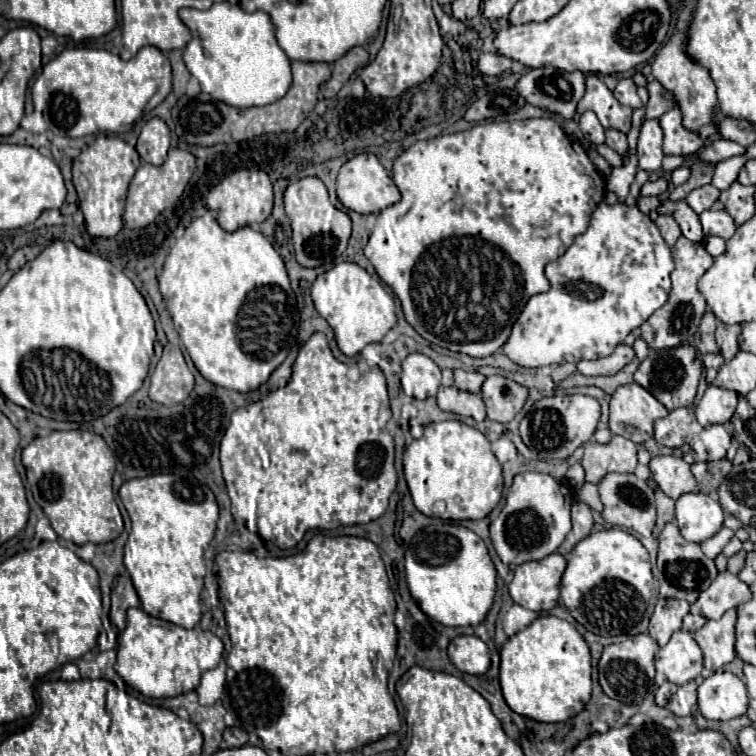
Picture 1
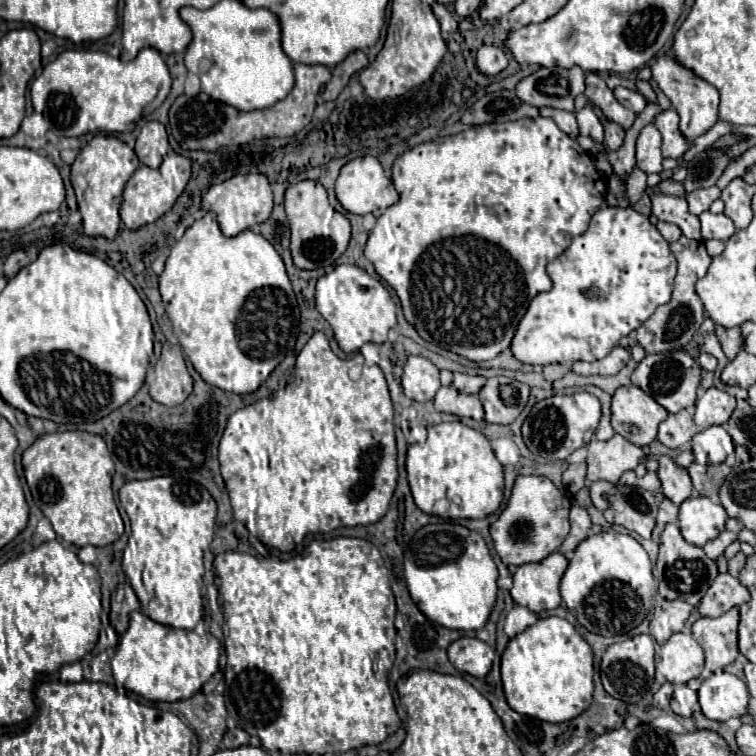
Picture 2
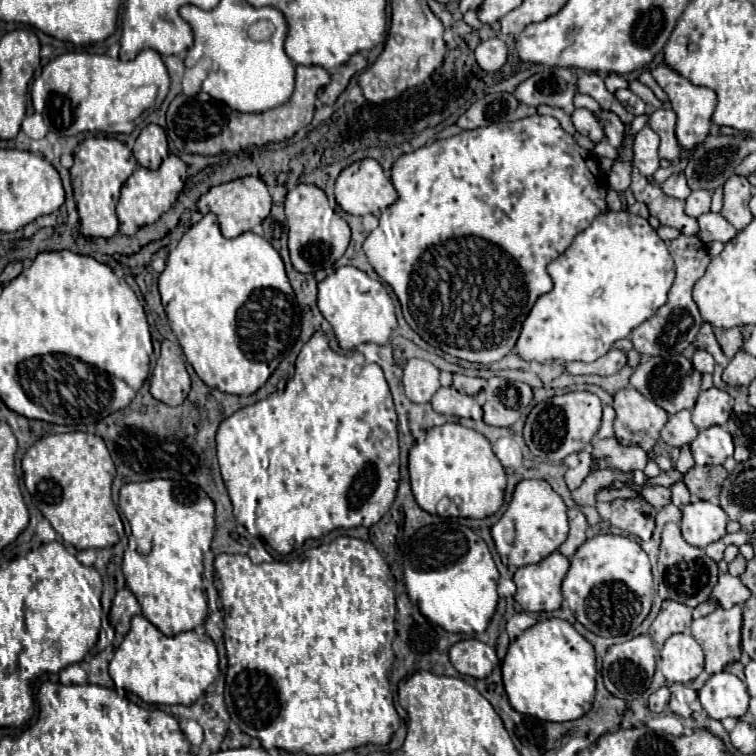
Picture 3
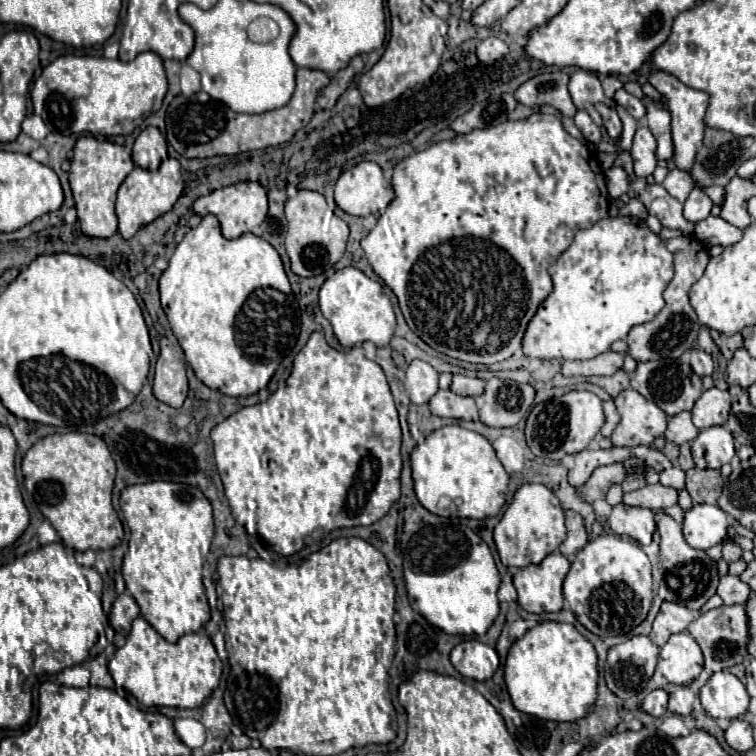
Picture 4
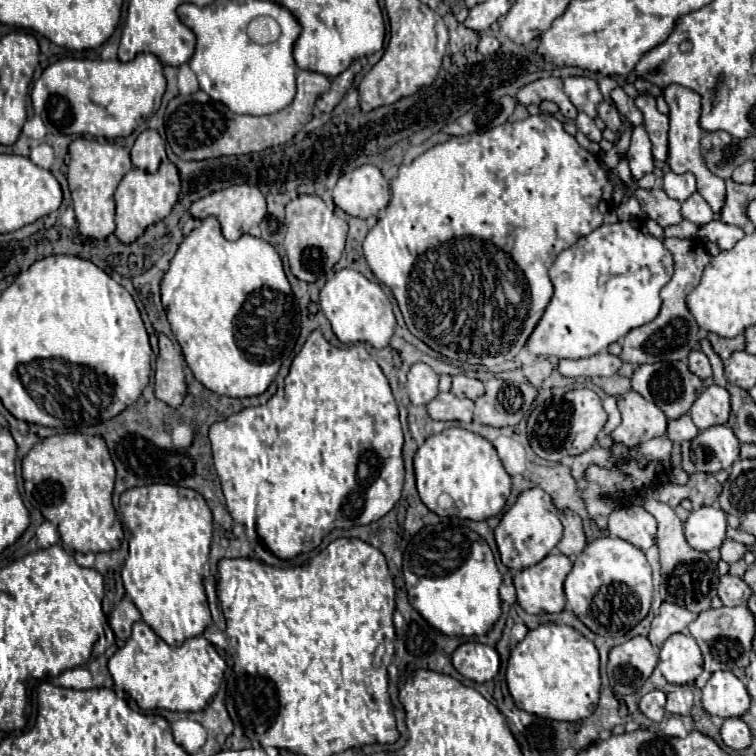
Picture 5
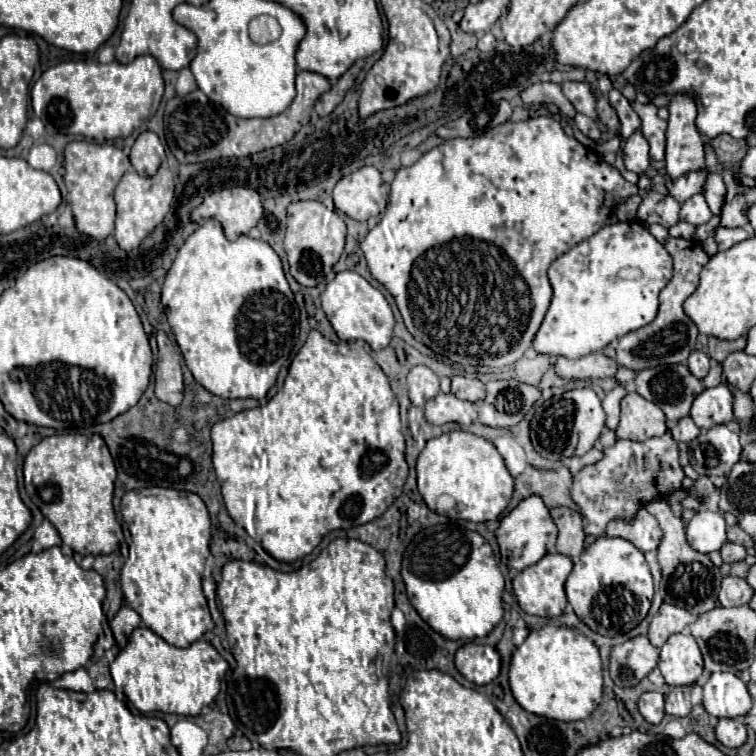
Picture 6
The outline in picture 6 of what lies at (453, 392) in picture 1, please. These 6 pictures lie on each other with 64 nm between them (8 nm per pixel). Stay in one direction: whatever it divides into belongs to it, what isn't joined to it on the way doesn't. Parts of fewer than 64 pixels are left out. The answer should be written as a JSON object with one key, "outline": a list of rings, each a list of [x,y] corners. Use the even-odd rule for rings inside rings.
{"outline":[[[438,394],[426,404],[426,418],[430,424],[458,422],[468,426],[472,422],[472,412],[474,404],[458,400],[454,394]]]}

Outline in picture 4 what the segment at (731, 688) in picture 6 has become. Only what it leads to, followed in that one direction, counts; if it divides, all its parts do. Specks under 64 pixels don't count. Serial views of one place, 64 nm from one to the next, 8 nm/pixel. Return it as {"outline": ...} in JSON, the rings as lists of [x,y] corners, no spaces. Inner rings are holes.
{"outline":[[[722,670],[712,674],[712,678],[702,686],[700,700],[712,718],[734,720],[746,714],[750,696],[746,686],[734,674]]]}

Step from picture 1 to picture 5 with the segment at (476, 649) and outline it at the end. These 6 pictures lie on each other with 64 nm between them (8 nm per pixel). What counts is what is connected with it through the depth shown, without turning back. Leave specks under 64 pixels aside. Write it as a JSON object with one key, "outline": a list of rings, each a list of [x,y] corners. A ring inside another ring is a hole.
{"outline":[[[464,642],[452,654],[454,668],[468,680],[486,682],[498,674],[500,658],[496,648],[480,642]]]}

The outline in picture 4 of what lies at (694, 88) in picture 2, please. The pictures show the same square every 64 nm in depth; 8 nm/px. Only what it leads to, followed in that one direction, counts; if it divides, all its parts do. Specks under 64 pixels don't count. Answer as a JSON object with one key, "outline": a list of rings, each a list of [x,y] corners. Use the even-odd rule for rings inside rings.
{"outline":[[[654,72],[650,76],[650,84],[668,98],[668,108],[672,114],[672,140],[674,140],[674,162],[678,168],[682,170],[690,170],[694,164],[694,156],[698,152],[698,148],[702,146],[702,138],[704,138],[704,116],[706,116],[706,100],[710,100],[710,96],[706,96],[706,92],[702,90],[694,90],[686,84],[682,84],[680,80],[674,80],[674,76],[666,76],[666,72]]]}

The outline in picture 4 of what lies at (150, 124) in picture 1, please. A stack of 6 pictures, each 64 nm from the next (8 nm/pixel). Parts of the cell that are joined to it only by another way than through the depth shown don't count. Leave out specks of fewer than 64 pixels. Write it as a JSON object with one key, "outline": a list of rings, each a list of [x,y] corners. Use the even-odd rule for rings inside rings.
{"outline":[[[144,128],[132,148],[132,160],[136,166],[146,170],[158,170],[160,162],[166,158],[166,140],[158,128]]]}

